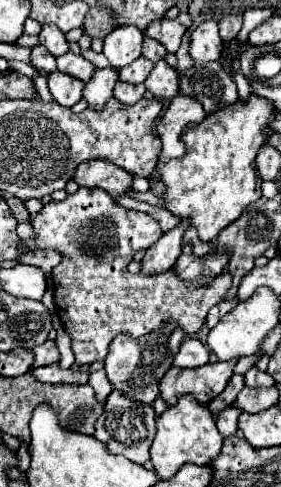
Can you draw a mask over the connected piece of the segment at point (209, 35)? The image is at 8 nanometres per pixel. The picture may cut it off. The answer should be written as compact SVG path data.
M204 20L192 32L190 56L194 58L194 62L210 62L222 56L222 40L218 36L216 20Z

